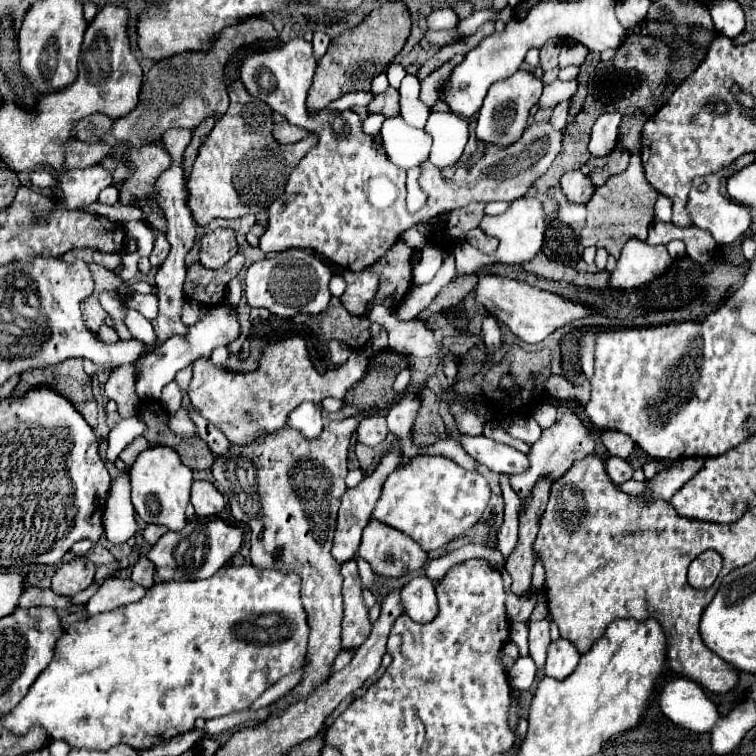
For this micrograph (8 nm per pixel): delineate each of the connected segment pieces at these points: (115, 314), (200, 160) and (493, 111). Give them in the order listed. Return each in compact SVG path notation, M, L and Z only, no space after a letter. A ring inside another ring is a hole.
M106 291L100 294L99 300L104 310L111 315L120 340L131 339L132 336L124 324L124 318L128 311L124 301L111 296L110 293Z
M241 81L229 85L229 97L229 109L217 119L213 131L201 145L187 181L189 207L201 227L217 217L237 219L255 215L273 203L285 191L293 167L315 145L313 133L295 145L279 145L271 133L271 109L263 101L251 97Z
M519 69L507 81L495 81L495 85L491 85L491 89L483 101L483 107L479 111L479 117L477 117L477 129L475 129L477 143L481 143L483 147L495 145L497 149L505 149L505 147L513 145L515 141L519 141L527 127L529 111L539 101L541 91L543 91L543 83L535 75L531 75L523 69Z

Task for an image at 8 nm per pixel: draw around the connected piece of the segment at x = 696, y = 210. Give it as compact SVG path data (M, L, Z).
M749 153L749 155L743 155L739 157L733 165L729 165L727 169L723 169L719 175L711 175L711 177L699 177L693 181L693 187L691 187L691 195L689 195L689 203L687 203L687 211L691 213L691 219L693 219L693 225L701 227L701 229L707 229L711 231L713 239L719 243L719 245L731 245L733 241L741 239L747 231L749 231L749 225L751 225L751 211L731 199L725 199L721 193L719 193L719 185L721 185L721 179L725 179L727 175L735 173L737 169L741 169L743 165L749 165L755 161L755 155Z

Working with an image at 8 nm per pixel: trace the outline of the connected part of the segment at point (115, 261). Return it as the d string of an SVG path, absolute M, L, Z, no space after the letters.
M95 251L93 253L93 261L103 263L107 269L115 269L121 263L121 255L119 253L103 253L103 251Z

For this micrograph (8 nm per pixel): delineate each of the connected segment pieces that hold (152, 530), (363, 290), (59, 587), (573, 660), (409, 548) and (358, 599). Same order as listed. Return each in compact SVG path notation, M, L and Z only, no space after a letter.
M147 525L145 531L143 531L143 537L145 537L147 543L155 545L155 543L159 541L159 537L161 537L165 531L167 531L167 527L163 527L163 525Z
M345 271L345 281L347 281L347 289L341 295L341 303L343 307L351 313L351 315L363 315L367 305L373 303L375 293L379 289L379 273L375 271Z
M75 557L67 563L61 563L53 575L51 589L57 595L73 597L75 593L87 589L93 583L95 565L87 557Z
M561 637L557 641L551 641L547 649L547 663L545 663L547 677L563 681L565 677L569 677L571 671L575 671L579 657L581 655L571 641L561 639Z
M371 521L363 531L359 555L371 565L377 575L401 577L425 567L427 553L405 533L391 529L379 521Z
M351 559L351 561L345 561L343 563L343 569L341 569L341 575L345 577L345 583L343 583L343 599L345 599L345 617L343 617L343 633L341 633L341 649L343 651L349 651L349 649L355 649L359 647L371 633L371 621L369 621L369 609L365 607L363 603L363 597L361 597L361 577L359 577L359 571L357 571L357 563Z

